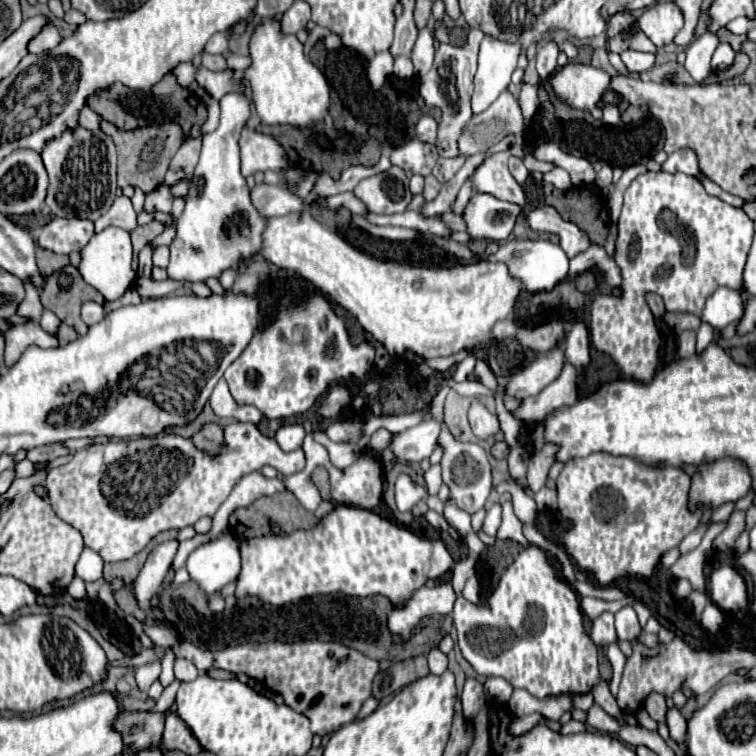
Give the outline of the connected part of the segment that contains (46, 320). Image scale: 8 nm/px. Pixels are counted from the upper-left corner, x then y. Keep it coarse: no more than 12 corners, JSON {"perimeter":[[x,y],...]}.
{"perimeter":[[44,310],[41,327],[56,334],[61,320],[51,311]]}

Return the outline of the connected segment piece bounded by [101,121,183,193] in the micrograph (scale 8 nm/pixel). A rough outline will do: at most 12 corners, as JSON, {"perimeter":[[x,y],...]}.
{"perimeter":[[177,123],[101,131],[115,141],[119,187],[151,193],[181,147]]}

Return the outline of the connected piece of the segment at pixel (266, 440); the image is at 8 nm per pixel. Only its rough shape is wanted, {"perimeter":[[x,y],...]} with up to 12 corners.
{"perimeter":[[253,423],[215,459],[173,433],[97,443],[47,473],[103,561],[213,517],[235,483],[305,467]]}

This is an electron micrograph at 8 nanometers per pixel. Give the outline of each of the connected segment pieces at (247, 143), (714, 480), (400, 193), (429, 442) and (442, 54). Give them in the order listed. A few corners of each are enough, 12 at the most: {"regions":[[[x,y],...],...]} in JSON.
{"regions":[[[243,129],[239,139],[243,177],[281,171],[283,147],[269,135]],[[737,459],[699,465],[691,505],[737,501],[751,489]],[[399,167],[361,181],[353,193],[371,213],[403,213],[411,201]],[[439,423],[393,435],[389,449],[399,461],[419,463],[437,447]],[[441,43],[419,93],[443,111],[435,147],[459,155],[477,51]]]}

